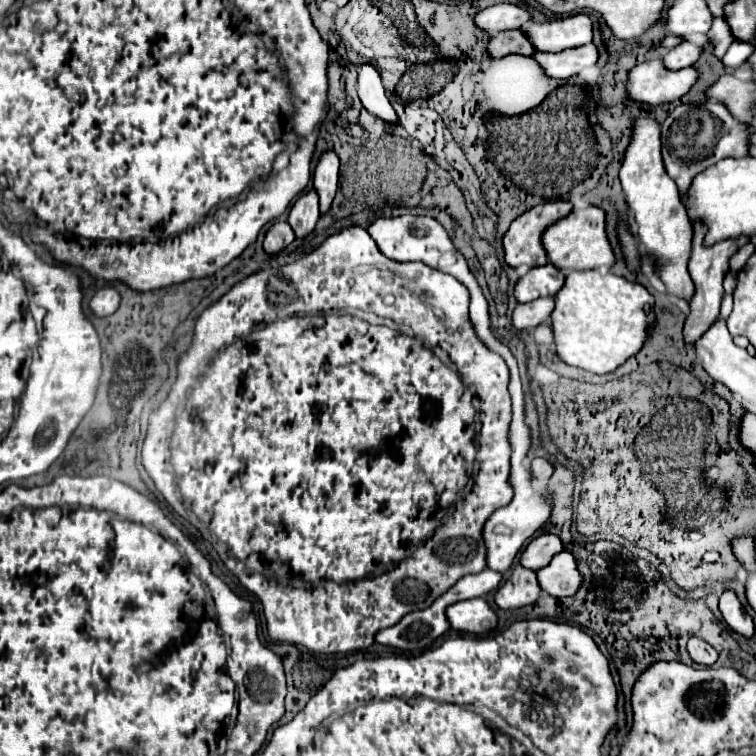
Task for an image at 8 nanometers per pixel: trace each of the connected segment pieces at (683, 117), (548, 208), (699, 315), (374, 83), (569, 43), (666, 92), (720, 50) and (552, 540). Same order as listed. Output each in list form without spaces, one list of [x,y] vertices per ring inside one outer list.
[[[706,102],[698,106],[690,106],[686,110],[676,108],[664,122],[662,122],[662,158],[666,172],[676,182],[676,186],[684,192],[688,190],[690,178],[704,170],[710,164],[716,164],[720,158],[726,156],[746,156],[748,154],[748,140],[746,140],[748,126],[736,122],[724,106],[718,102]]]
[[[548,202],[520,214],[502,238],[506,264],[512,268],[518,268],[520,264],[526,264],[528,268],[544,266],[548,258],[540,236],[552,222],[564,218],[570,208],[568,202]]]
[[[696,224],[696,232],[694,232],[694,240],[692,240],[692,256],[688,260],[688,272],[690,278],[694,282],[694,296],[690,302],[690,312],[686,316],[686,324],[684,324],[684,342],[688,346],[692,346],[698,338],[704,336],[704,332],[718,322],[720,318],[720,302],[724,296],[724,288],[722,288],[722,280],[724,274],[728,272],[728,258],[748,242],[748,238],[738,238],[736,242],[718,242],[716,246],[704,248],[702,246],[702,238],[704,238],[704,226]]]
[[[364,64],[360,68],[360,76],[358,76],[358,96],[362,100],[362,106],[370,114],[374,114],[376,118],[382,118],[388,124],[394,124],[394,126],[400,124],[398,114],[394,112],[394,108],[392,108],[392,104],[390,104],[390,100],[386,96],[386,90],[382,86],[380,74],[370,64]]]
[[[572,14],[568,18],[530,24],[520,28],[538,52],[562,52],[592,42],[592,22],[586,14]]]
[[[650,60],[634,66],[628,72],[626,94],[634,102],[652,106],[662,102],[674,102],[692,88],[696,78],[698,72],[694,68],[670,72],[662,68],[660,60]]]
[[[714,18],[712,28],[708,30],[706,36],[708,36],[708,42],[712,44],[712,52],[716,58],[722,58],[726,54],[726,50],[730,48],[730,44],[734,42],[732,32],[730,32],[724,18]]]
[[[540,534],[522,552],[520,566],[536,572],[536,570],[548,566],[552,556],[558,554],[560,550],[564,550],[564,544],[560,542],[560,538],[556,538],[554,534]]]

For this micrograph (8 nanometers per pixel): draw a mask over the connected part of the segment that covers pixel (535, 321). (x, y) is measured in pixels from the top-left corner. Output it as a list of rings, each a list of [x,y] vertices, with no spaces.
[[[538,298],[528,304],[518,304],[512,312],[512,324],[516,330],[528,330],[536,328],[544,322],[544,318],[550,316],[554,306],[554,298]]]

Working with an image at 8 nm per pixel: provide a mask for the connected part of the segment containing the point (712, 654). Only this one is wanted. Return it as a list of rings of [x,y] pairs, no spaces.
[[[690,638],[688,654],[690,654],[692,662],[702,664],[702,666],[712,666],[716,662],[716,658],[718,658],[718,652],[700,638]]]

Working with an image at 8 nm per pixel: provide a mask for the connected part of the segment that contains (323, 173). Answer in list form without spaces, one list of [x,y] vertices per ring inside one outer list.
[[[326,152],[320,156],[316,170],[314,170],[314,190],[320,198],[320,214],[328,214],[332,200],[336,196],[338,184],[338,156],[334,152]]]

